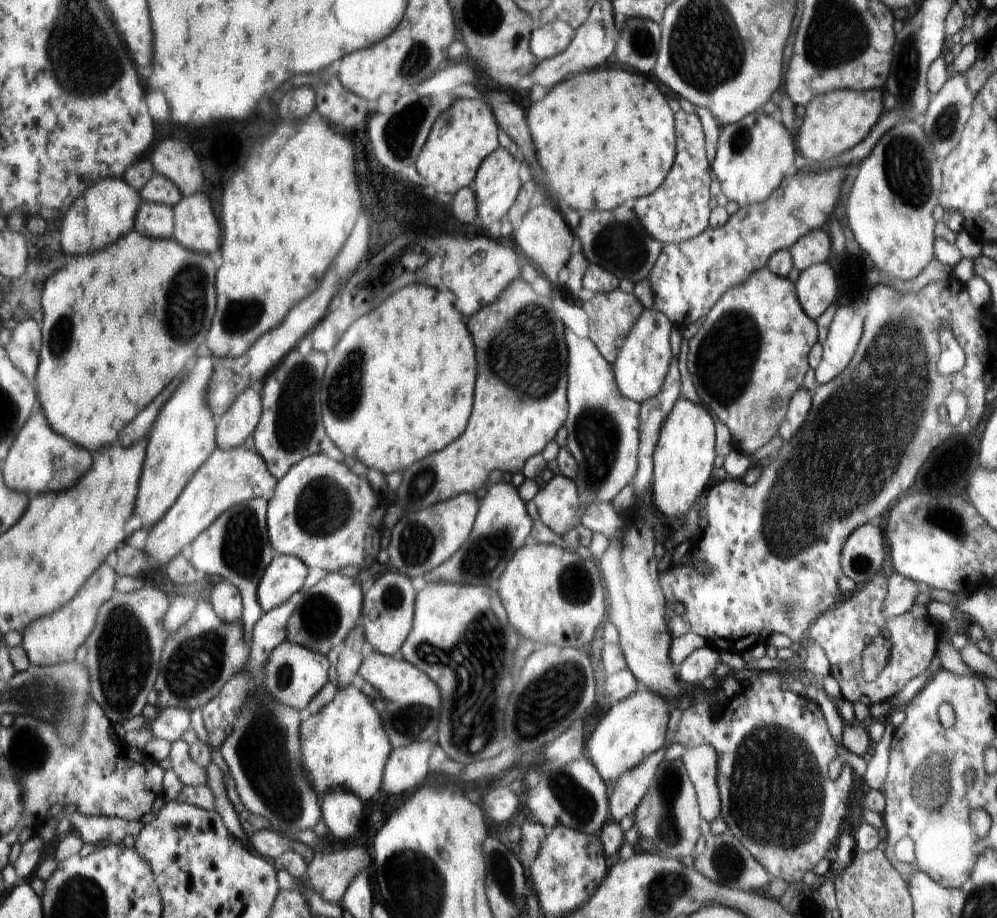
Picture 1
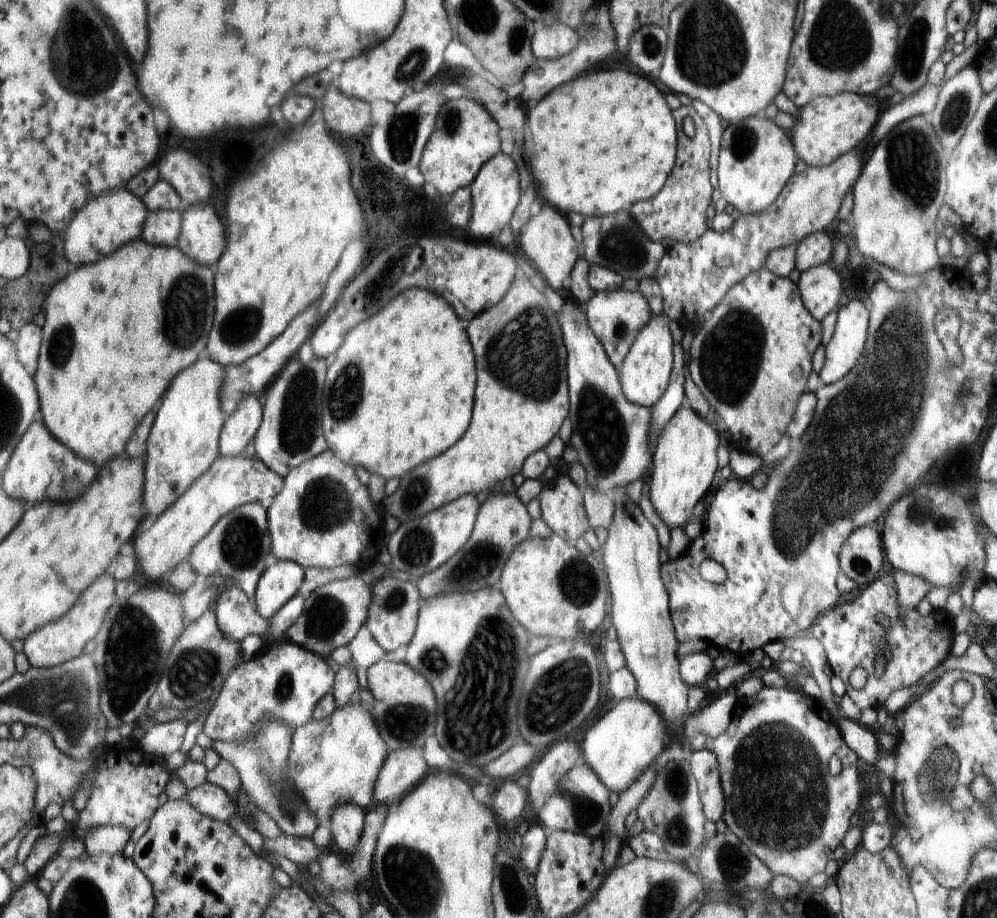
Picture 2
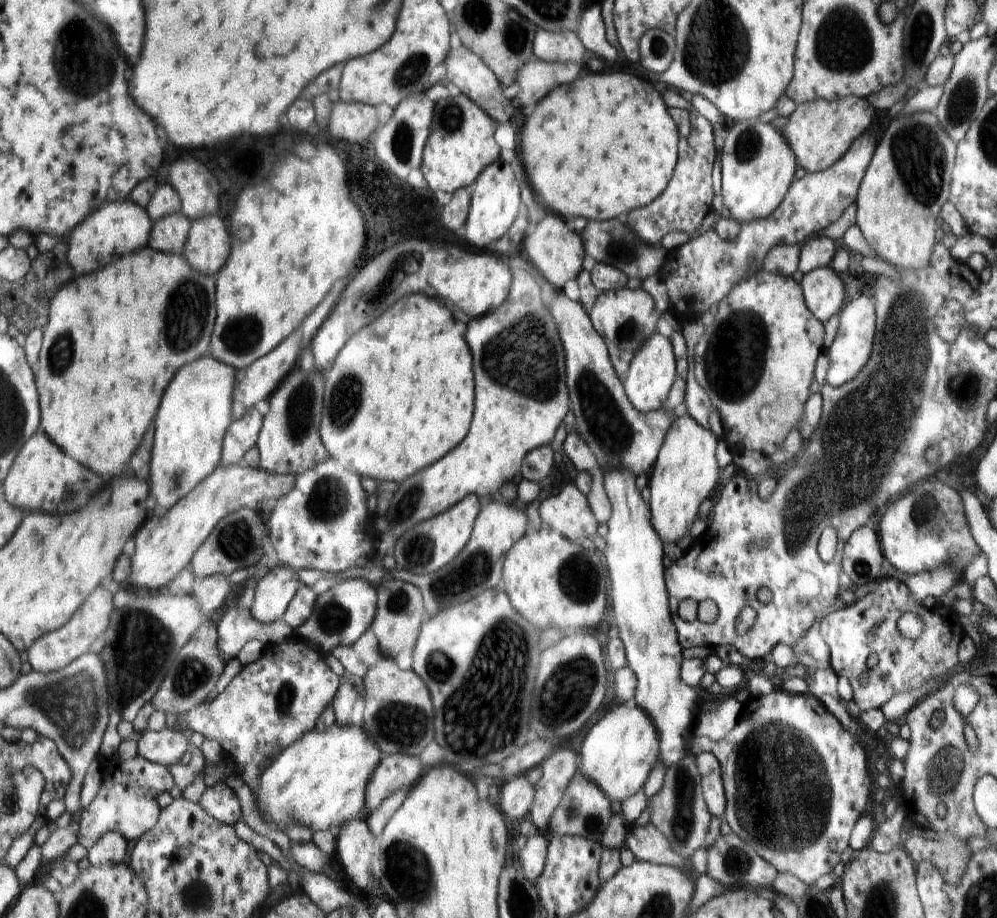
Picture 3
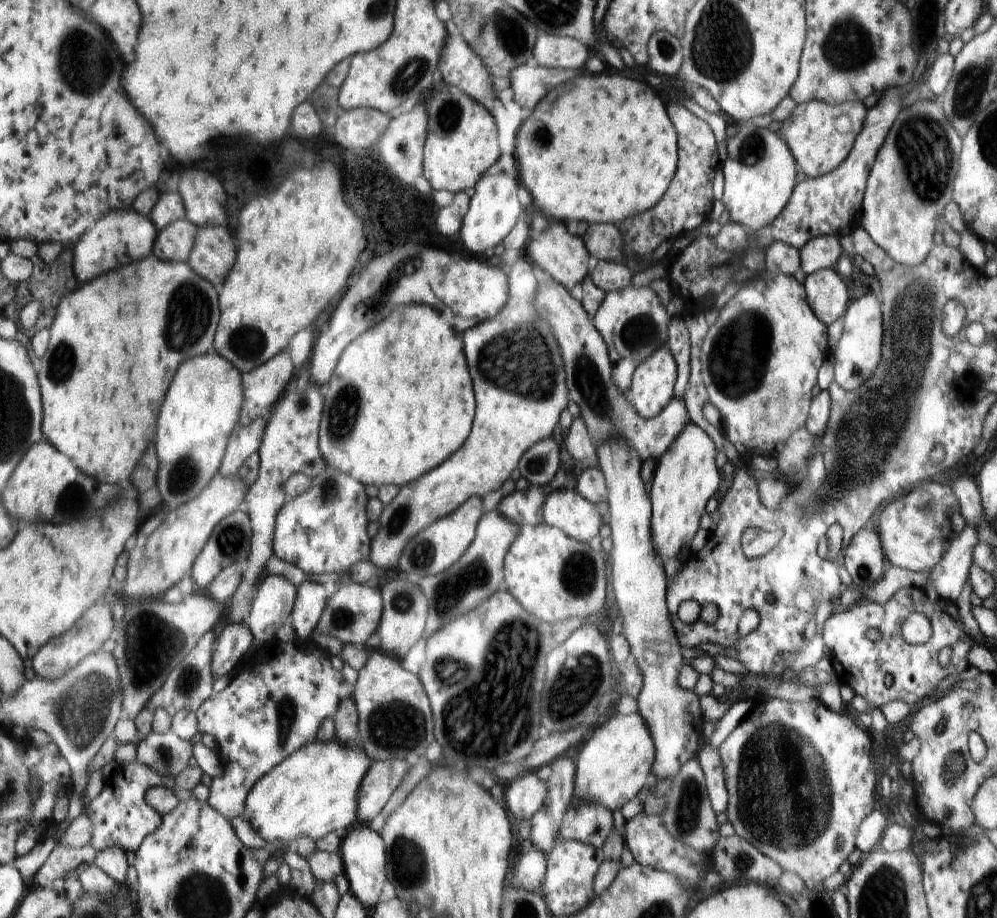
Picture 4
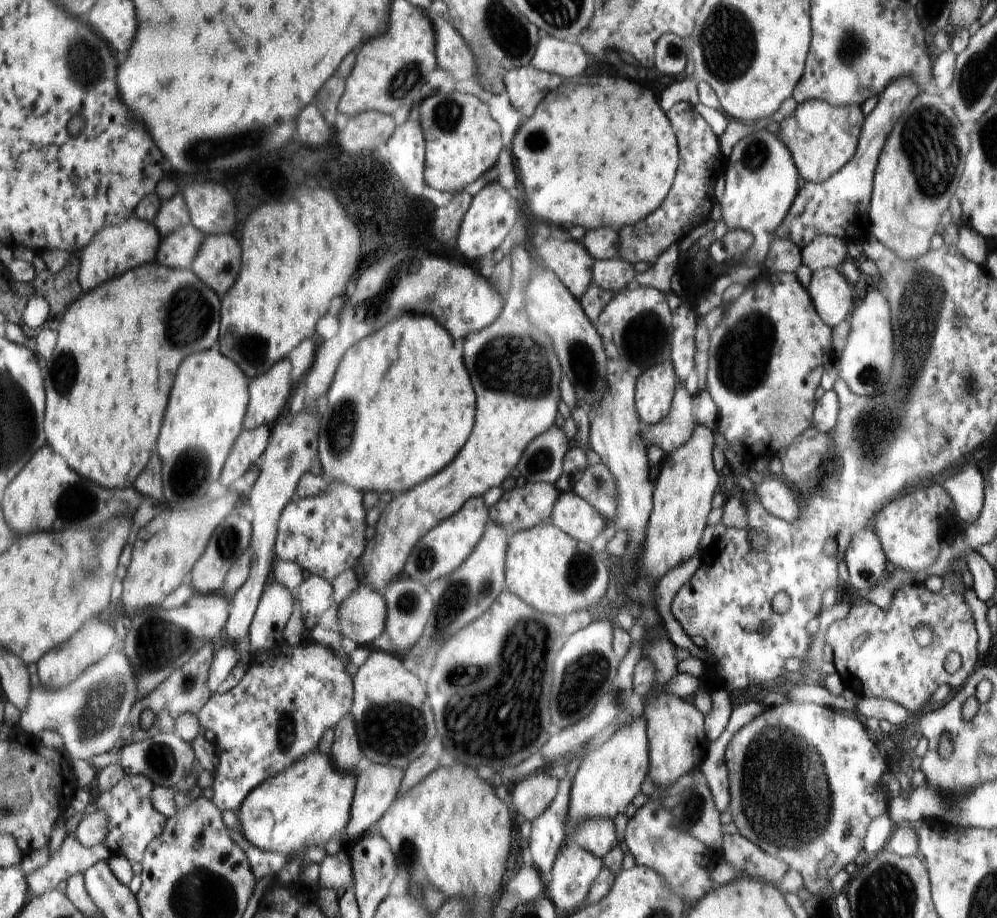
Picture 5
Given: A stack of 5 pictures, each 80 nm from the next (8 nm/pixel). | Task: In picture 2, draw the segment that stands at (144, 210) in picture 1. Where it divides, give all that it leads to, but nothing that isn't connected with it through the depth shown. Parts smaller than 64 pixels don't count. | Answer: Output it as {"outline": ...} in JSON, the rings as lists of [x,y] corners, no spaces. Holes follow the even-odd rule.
{"outline":[[[147,210],[141,238],[148,244],[177,246],[182,224],[181,210]]]}

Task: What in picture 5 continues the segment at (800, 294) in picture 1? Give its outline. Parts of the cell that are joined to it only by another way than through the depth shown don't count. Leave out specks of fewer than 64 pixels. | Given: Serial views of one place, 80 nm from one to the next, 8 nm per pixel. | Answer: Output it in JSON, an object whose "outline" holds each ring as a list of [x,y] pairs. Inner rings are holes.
{"outline":[[[838,268],[814,271],[807,290],[818,316],[830,328],[836,328],[853,312],[856,304],[853,285]]]}

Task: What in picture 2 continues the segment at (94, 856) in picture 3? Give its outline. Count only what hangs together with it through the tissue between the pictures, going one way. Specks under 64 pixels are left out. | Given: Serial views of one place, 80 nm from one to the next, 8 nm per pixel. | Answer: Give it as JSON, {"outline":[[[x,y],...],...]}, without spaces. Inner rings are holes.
{"outline":[[[96,826],[84,836],[85,852],[89,856],[98,854],[123,854],[131,840],[132,830],[124,826]]]}

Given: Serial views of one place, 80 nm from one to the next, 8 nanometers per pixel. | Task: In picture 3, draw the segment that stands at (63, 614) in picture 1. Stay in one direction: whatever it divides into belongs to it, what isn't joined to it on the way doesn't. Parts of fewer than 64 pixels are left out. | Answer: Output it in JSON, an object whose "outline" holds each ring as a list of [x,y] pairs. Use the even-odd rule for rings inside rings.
{"outline":[[[98,587],[89,594],[80,609],[73,614],[73,617],[61,628],[54,632],[42,635],[29,648],[28,658],[31,668],[39,673],[48,674],[54,671],[65,669],[72,661],[76,661],[81,654],[88,653],[90,646],[97,638],[104,636],[112,620],[112,596],[106,588]]]}

